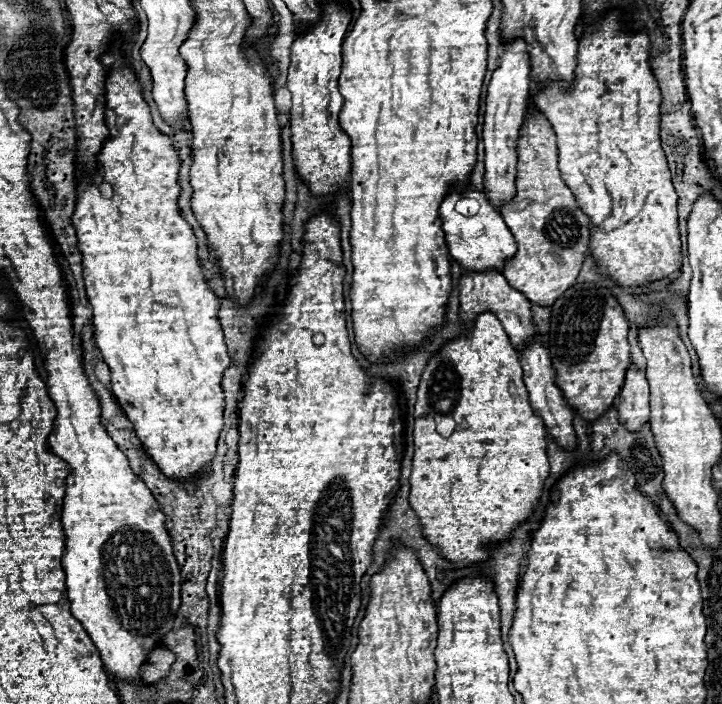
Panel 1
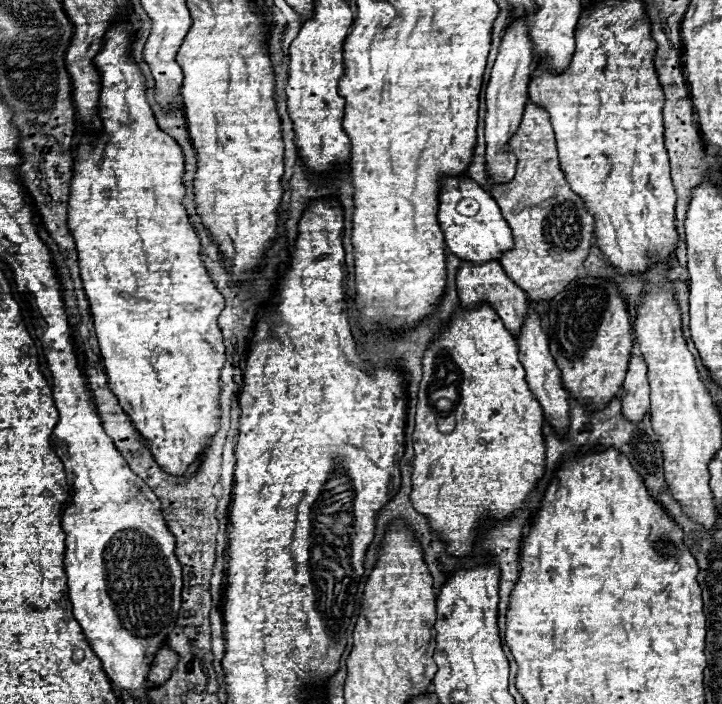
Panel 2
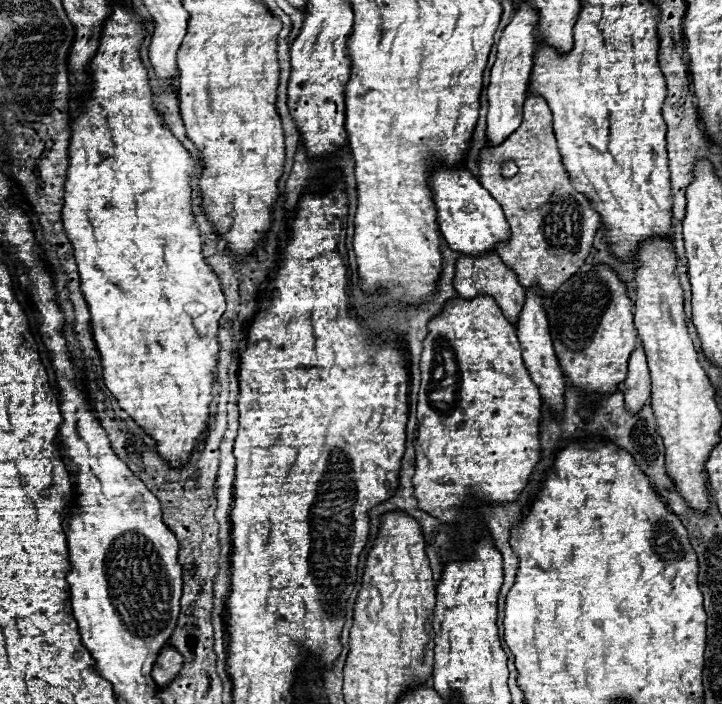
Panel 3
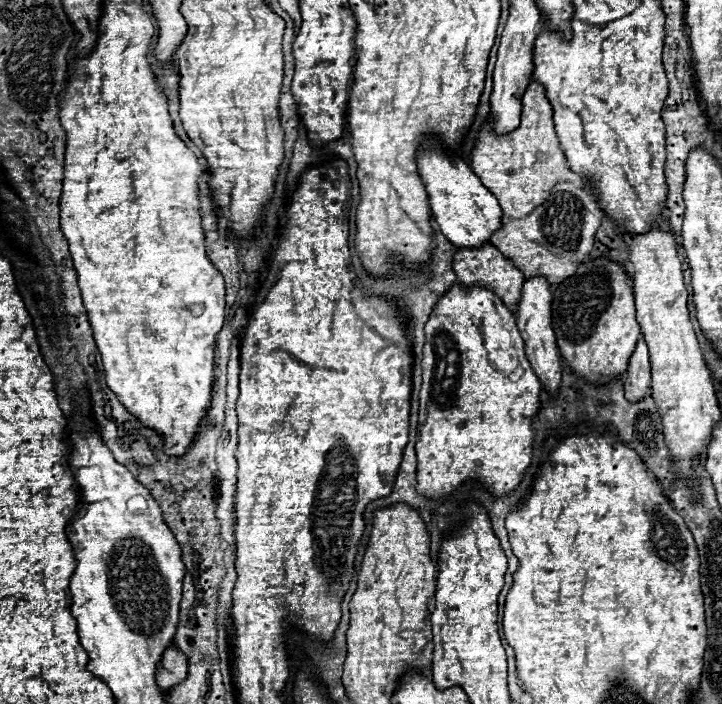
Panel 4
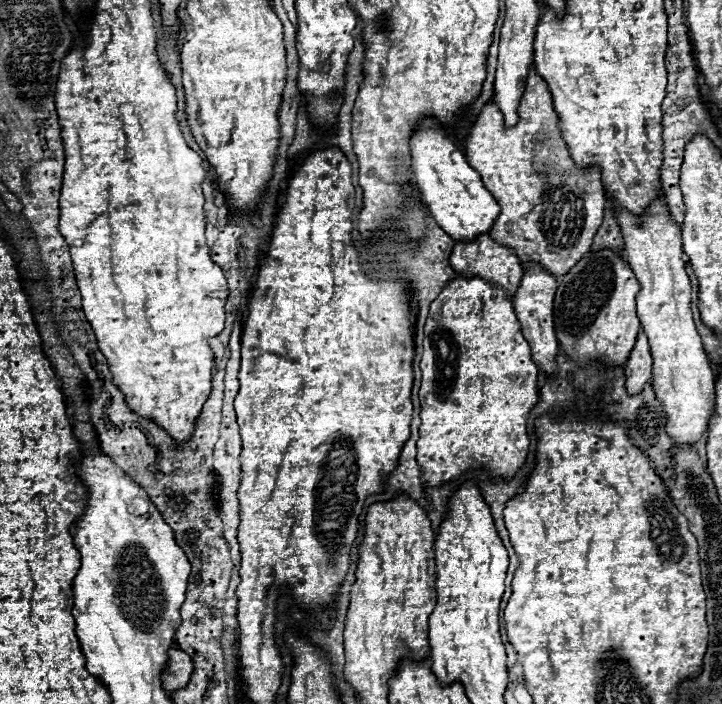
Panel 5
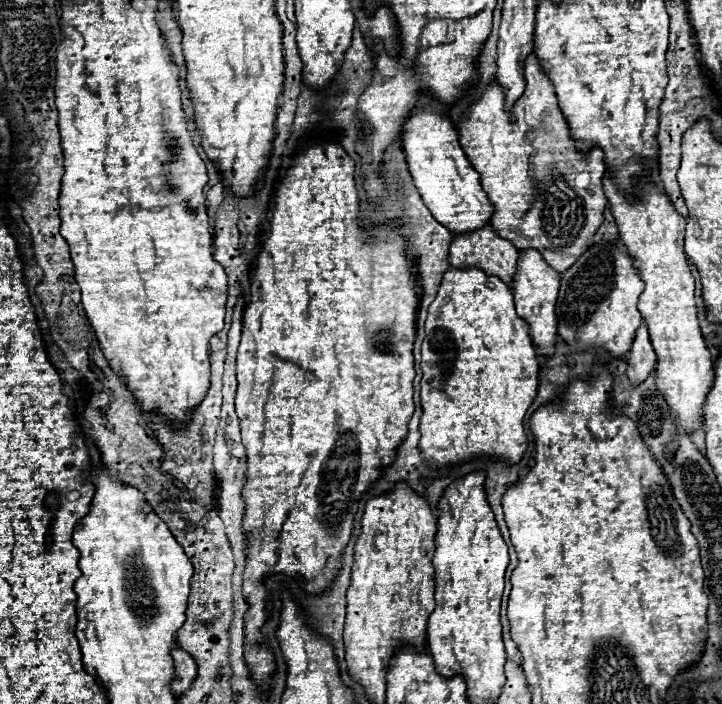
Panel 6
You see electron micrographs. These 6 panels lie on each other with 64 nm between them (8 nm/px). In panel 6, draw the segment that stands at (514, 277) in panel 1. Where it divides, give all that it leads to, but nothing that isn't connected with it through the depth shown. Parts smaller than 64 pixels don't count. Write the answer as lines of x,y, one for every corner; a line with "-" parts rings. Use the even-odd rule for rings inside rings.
534,54
526,58
526,92
518,98
510,114
504,112
504,94
494,80
482,94
482,98
470,106
466,118
460,122
460,144
472,166
482,174
482,188
496,208
490,218
490,226
494,226
494,232
500,238
514,242
518,250
538,250
548,266
558,272
566,272
588,250
592,236
604,222
602,212
608,204
602,192
602,178
606,170
602,162
604,152
594,148
582,156
574,148
568,124
558,108
554,86
542,72
-
510,114
516,118
516,124
510,124
-
582,172
590,174
590,184
586,188
576,188
576,178

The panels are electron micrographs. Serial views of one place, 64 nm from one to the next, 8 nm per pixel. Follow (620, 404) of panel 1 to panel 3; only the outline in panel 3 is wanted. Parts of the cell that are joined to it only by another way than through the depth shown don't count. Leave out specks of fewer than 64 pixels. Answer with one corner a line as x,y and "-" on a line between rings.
636,348
630,356
628,376
622,382
622,394
624,394
626,410
630,410
630,414
642,410
642,406
646,406
650,398
650,372
642,348

